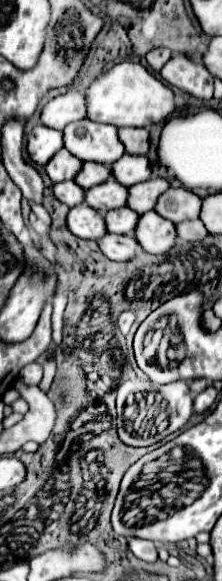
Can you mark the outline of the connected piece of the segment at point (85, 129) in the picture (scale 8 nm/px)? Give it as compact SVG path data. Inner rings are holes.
M74 121L64 127L64 147L82 161L112 165L124 155L124 145L116 137L118 127L96 121Z

